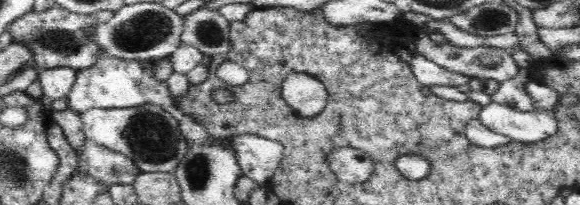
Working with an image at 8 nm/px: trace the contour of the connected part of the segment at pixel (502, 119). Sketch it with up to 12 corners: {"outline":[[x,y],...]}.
{"outline":[[494,101],[479,118],[517,142],[542,141],[558,127],[552,110],[516,111]]}

